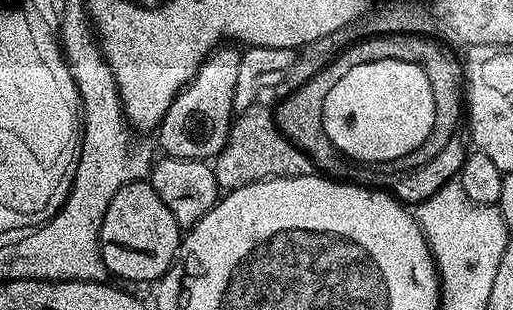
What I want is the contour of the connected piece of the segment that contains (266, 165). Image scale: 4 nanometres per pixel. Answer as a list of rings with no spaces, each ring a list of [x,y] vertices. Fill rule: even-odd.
[[[255,103],[236,114],[226,145],[215,158],[212,168],[221,191],[273,181],[276,177],[307,177],[314,172],[312,159],[277,130],[274,110],[261,104]]]

